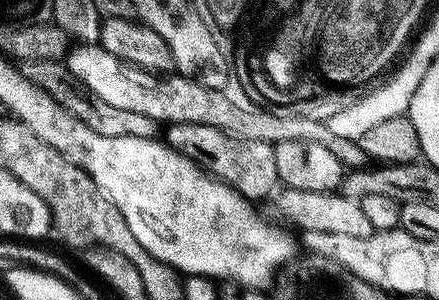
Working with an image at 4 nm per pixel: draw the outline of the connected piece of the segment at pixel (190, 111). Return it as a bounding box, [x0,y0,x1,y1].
[66,43,366,170]

